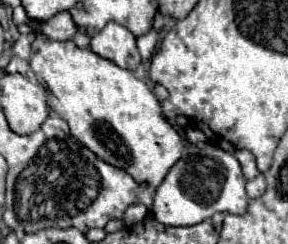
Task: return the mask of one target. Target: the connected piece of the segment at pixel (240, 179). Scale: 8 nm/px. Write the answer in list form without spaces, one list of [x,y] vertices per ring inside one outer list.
[[[207,145],[193,155],[185,155],[171,167],[171,171],[153,195],[153,205],[149,213],[163,225],[185,227],[211,219],[217,211],[241,215],[247,211],[247,203],[249,197],[245,193],[245,177],[241,173],[237,157],[223,151],[221,147]]]

